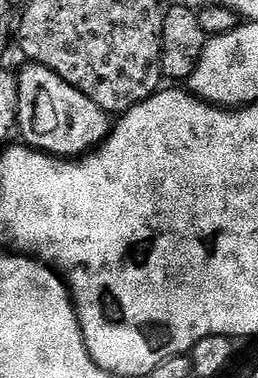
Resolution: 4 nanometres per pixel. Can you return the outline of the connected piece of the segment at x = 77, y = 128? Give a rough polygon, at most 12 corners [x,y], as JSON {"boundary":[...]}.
{"boundary":[[54,69],[18,71],[16,125],[27,146],[75,159],[110,116]]}

